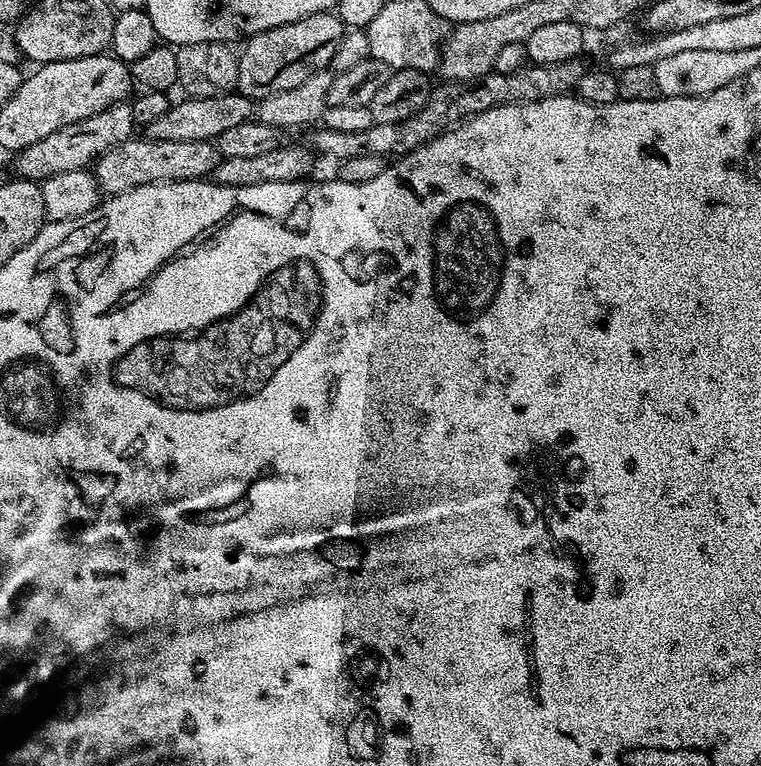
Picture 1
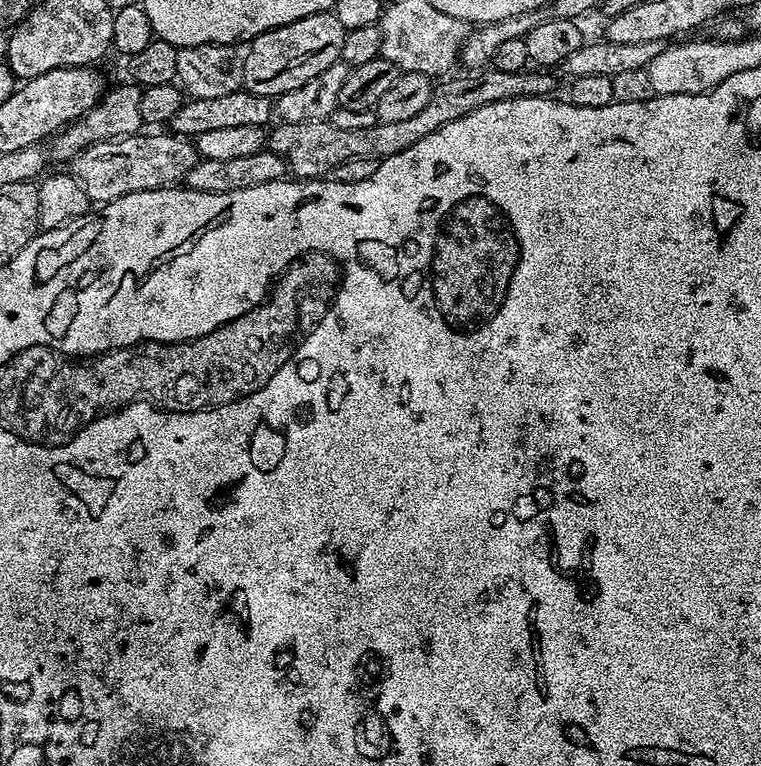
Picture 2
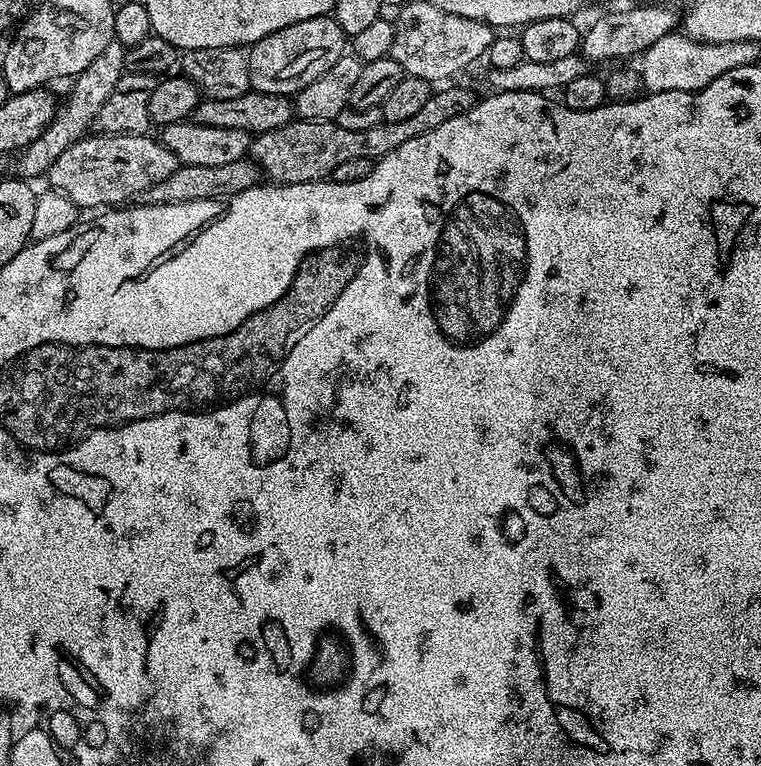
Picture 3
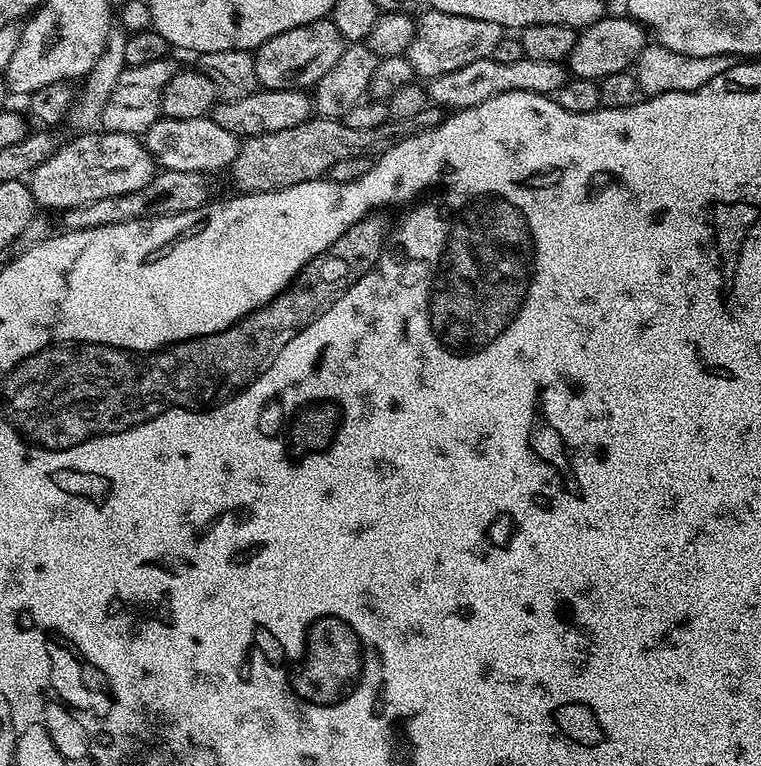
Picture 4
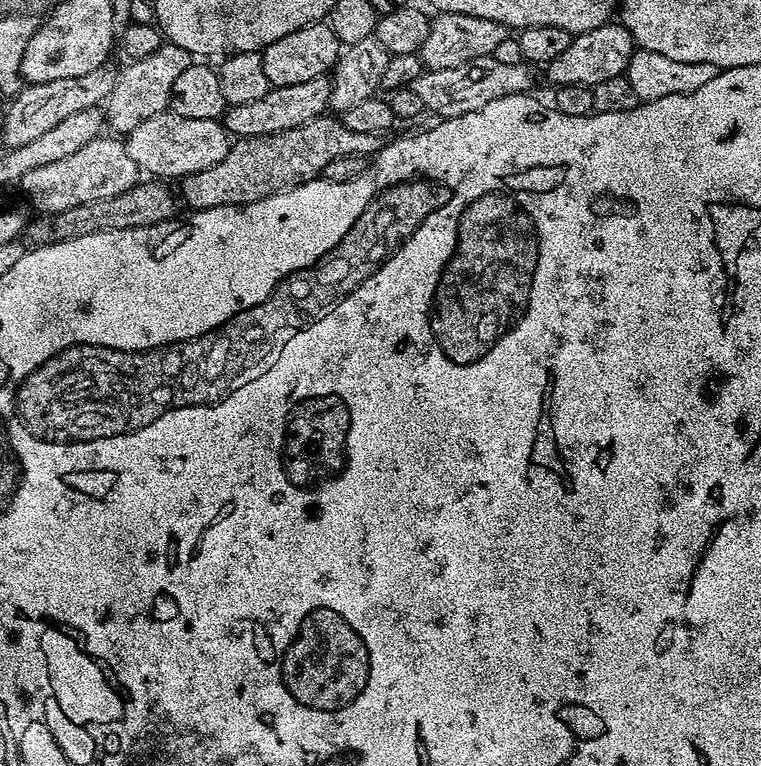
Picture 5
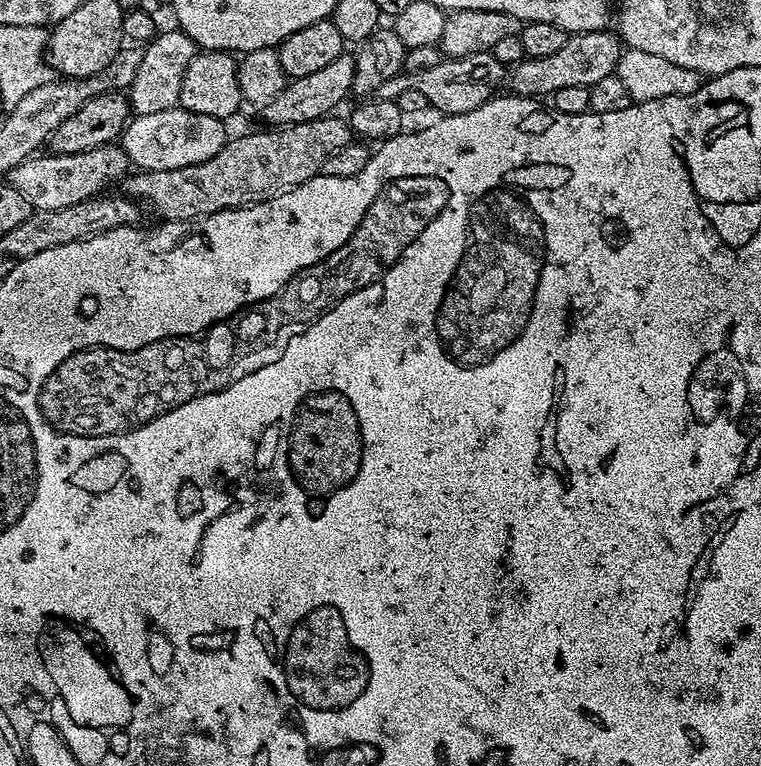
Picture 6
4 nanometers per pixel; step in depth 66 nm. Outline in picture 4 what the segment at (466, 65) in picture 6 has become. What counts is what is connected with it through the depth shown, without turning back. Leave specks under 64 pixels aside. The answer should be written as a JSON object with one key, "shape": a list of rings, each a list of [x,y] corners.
{"shape":[[[494,59],[470,62],[470,66],[462,66],[458,70],[450,70],[450,74],[438,74],[427,81],[426,91],[429,101],[437,108],[459,110],[478,106],[498,94],[507,92],[533,92],[543,96],[552,96],[570,78],[570,73],[561,62],[534,62],[519,60],[518,62],[498,62]]]}

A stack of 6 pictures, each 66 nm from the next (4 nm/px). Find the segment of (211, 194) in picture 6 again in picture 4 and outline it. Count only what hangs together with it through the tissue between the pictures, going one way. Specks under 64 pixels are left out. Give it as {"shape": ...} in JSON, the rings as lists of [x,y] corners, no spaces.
{"shape":[[[429,106],[414,118],[374,126],[374,130],[353,130],[346,126],[343,120],[310,118],[298,126],[290,126],[290,130],[247,137],[241,143],[238,158],[234,158],[230,169],[232,184],[236,187],[233,189],[240,194],[273,192],[279,188],[298,186],[307,180],[319,180],[327,177],[334,162],[342,162],[342,158],[381,156],[399,140],[405,140],[412,133],[425,128],[437,128],[445,115],[445,109]]]}

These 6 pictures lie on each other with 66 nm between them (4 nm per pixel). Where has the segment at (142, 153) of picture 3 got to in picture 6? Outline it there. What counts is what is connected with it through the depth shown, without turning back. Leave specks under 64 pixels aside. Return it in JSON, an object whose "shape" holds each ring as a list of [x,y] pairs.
{"shape":[[[115,143],[104,144],[82,154],[36,154],[23,160],[18,166],[8,171],[7,183],[12,185],[18,194],[22,194],[32,203],[35,211],[62,210],[62,206],[74,206],[83,200],[91,200],[103,193],[107,184],[123,181],[130,172],[130,161],[123,147]]]}

